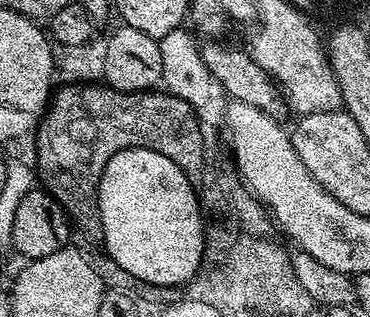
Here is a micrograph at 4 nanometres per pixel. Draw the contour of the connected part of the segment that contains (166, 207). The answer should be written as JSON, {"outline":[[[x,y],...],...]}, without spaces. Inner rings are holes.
{"outline":[[[148,149],[122,150],[106,163],[100,184],[96,187],[104,231],[102,244],[114,262],[118,262],[122,270],[134,274],[136,280],[172,290],[175,284],[187,285],[201,271],[206,224],[200,221],[201,201],[197,189],[192,189],[188,176],[189,173],[180,165],[170,162],[170,158]]]}

